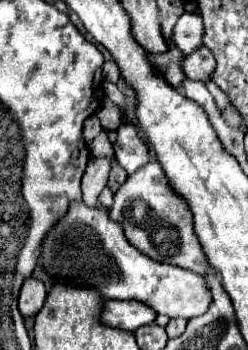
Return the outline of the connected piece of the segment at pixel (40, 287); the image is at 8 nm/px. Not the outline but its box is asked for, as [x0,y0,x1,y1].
[18,278,48,316]

